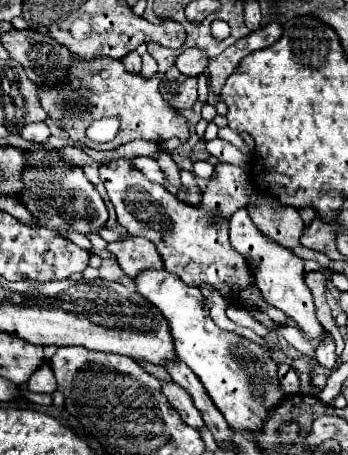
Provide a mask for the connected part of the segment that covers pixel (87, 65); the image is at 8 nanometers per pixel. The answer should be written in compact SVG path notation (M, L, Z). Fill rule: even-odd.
M150 42L148 52L154 56L154 60L160 66L158 74L148 80L142 78L140 74L126 72L122 62L116 62L110 58L96 58L96 60L88 62L88 60L74 56L72 78L70 78L68 86L64 86L64 88L38 88L40 102L42 102L44 110L48 110L50 118L62 130L66 130L72 140L84 142L88 148L94 148L94 150L116 150L118 146L132 142L132 140L164 142L170 138L178 138L180 142L188 142L190 128L188 128L186 118L176 108L168 106L168 102L164 102L158 92L158 82L162 76L160 72L166 72L172 66L172 62L176 62L180 50L170 50L170 48L164 48L156 42ZM110 116L116 116L120 120L120 130L118 130L116 138L106 144L96 144L96 142L88 140L86 128L94 120L110 118Z

